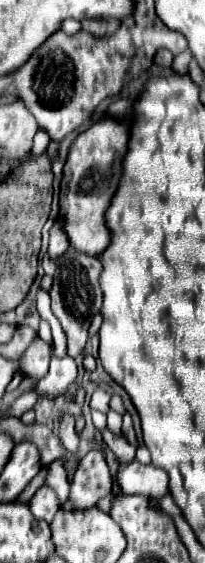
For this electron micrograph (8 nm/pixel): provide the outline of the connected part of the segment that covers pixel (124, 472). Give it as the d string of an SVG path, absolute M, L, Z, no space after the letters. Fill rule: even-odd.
M118 461L118 487L128 495L146 495L146 497L162 497L168 493L168 475L166 471L154 465L142 465L138 461L122 465Z

